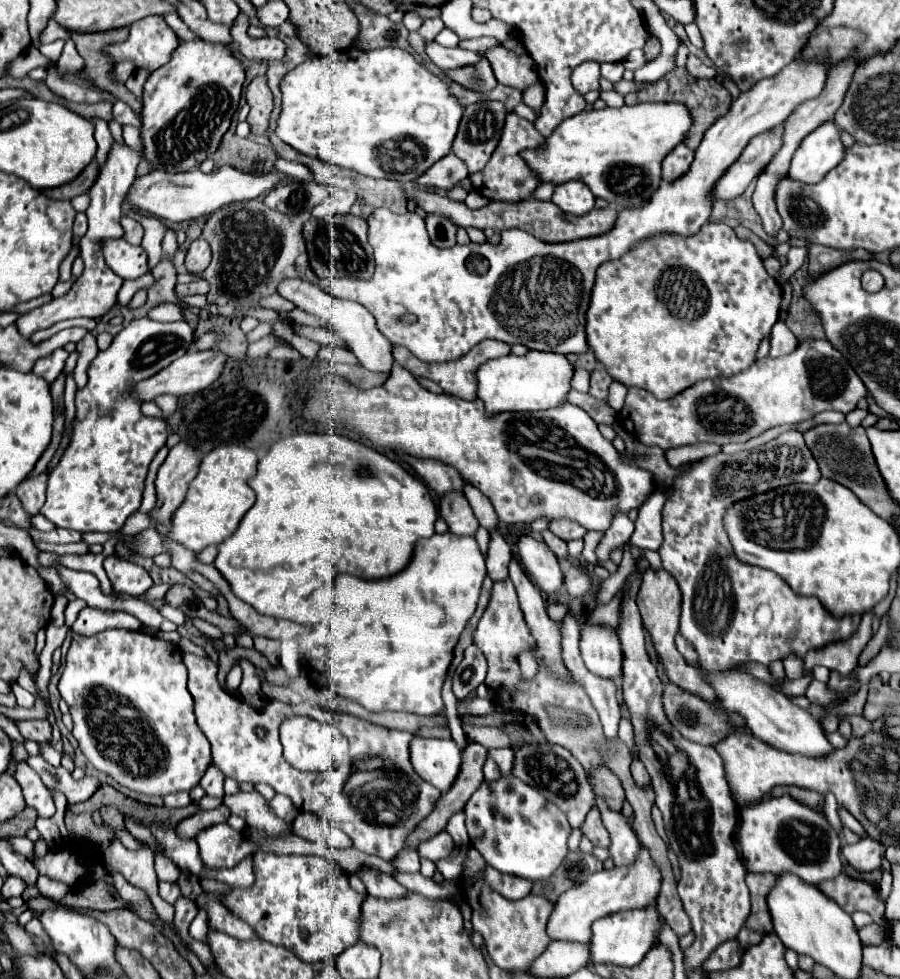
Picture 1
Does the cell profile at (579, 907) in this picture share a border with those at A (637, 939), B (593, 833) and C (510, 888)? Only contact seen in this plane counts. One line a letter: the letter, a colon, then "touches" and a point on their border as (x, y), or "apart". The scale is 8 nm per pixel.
A: touches (613, 912)
B: apart
C: apart

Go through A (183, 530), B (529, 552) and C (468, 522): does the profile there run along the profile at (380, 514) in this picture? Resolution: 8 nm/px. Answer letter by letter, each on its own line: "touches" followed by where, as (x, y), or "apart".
A: touches (250, 507)
B: apart
C: touches (437, 508)

